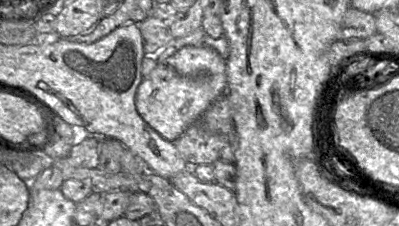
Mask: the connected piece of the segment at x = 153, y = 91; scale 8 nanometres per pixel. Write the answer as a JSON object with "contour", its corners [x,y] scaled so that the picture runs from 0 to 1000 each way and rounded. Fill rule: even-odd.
{"contour":[[[464,204],[419,257],[361,341],[338,425],[341,487],[411,615],[439,628],[461,580],[491,535],[544,438],[569,403],[569,288],[539,221],[519,208]]]}

